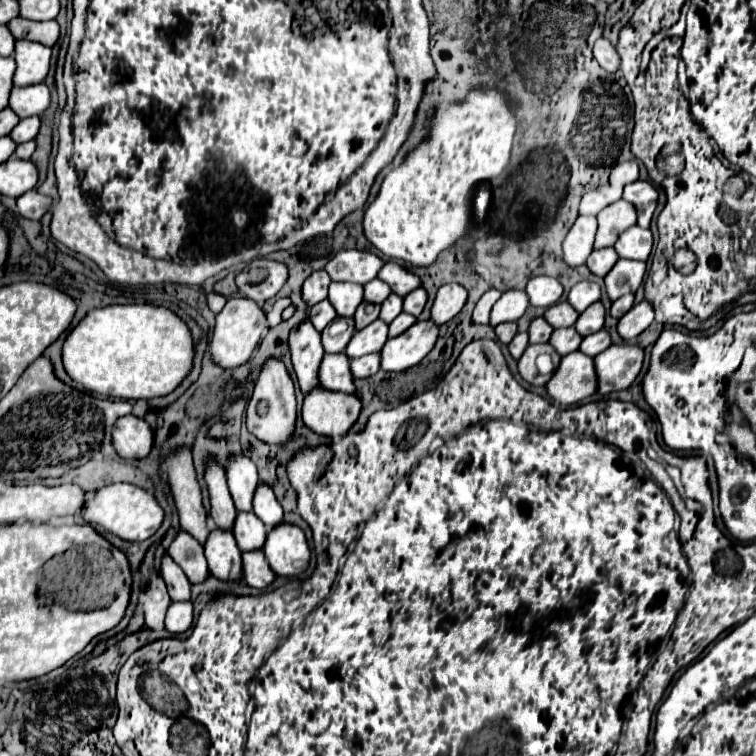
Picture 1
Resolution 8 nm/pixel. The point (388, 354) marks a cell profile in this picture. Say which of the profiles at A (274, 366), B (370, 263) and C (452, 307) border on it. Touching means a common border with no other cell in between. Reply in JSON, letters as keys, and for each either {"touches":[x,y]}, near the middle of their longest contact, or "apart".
{"A":"apart","B":"apart","C":{"touches":[435,322]}}

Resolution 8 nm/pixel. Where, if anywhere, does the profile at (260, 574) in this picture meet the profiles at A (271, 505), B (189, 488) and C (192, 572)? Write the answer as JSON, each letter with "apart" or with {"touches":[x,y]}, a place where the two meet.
{"A":"apart","B":"apart","C":"apart"}

